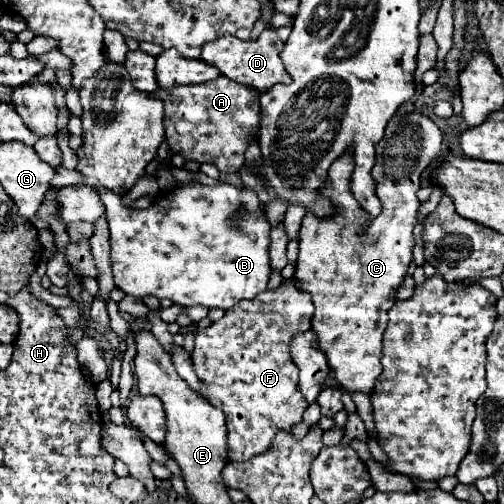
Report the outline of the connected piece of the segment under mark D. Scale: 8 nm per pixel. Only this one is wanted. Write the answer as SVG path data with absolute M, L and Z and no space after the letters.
M264 30L256 40L238 40L234 36L220 36L218 40L210 42L210 44L204 44L202 48L202 60L220 68L220 72L224 76L228 76L230 80L236 80L238 84L248 84L252 88L260 88L262 92L272 88L274 84L278 82L288 82L290 80L290 74L286 72L284 64L282 64L282 48L284 44L280 42L280 38L276 36L274 30Z

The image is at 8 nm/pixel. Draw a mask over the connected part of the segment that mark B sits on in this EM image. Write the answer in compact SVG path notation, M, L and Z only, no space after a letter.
M218 182L216 186L204 184L176 184L174 188L160 190L154 202L144 208L122 206L120 196L105 188L98 189L100 200L106 206L110 226L110 260L116 286L134 298L156 296L168 298L180 306L206 306L206 308L232 308L244 298L254 298L264 292L272 272L270 266L270 222L260 208L258 194L246 186Z

